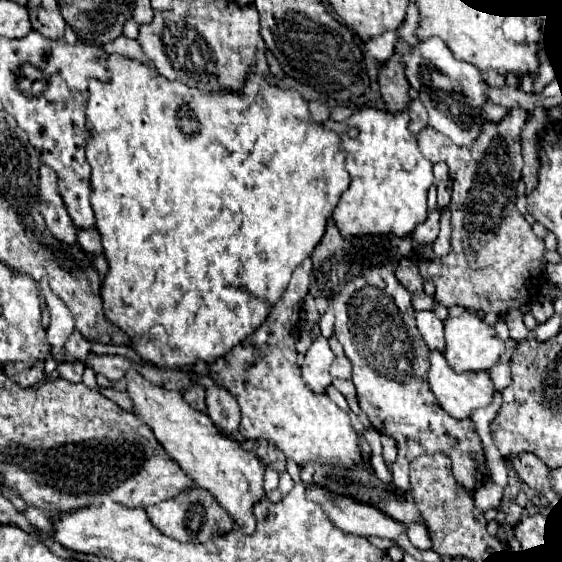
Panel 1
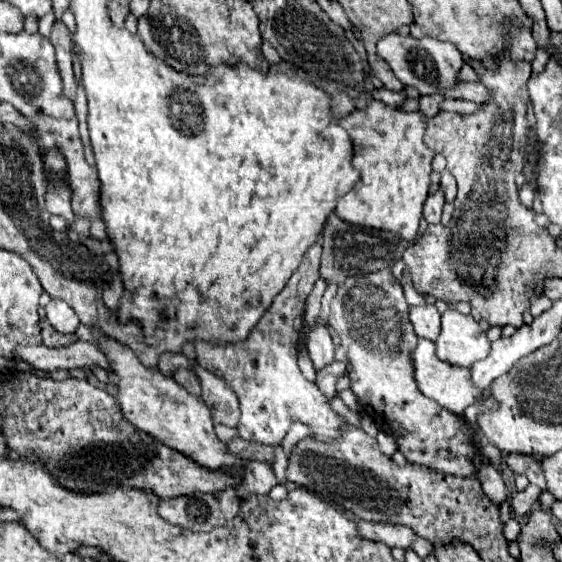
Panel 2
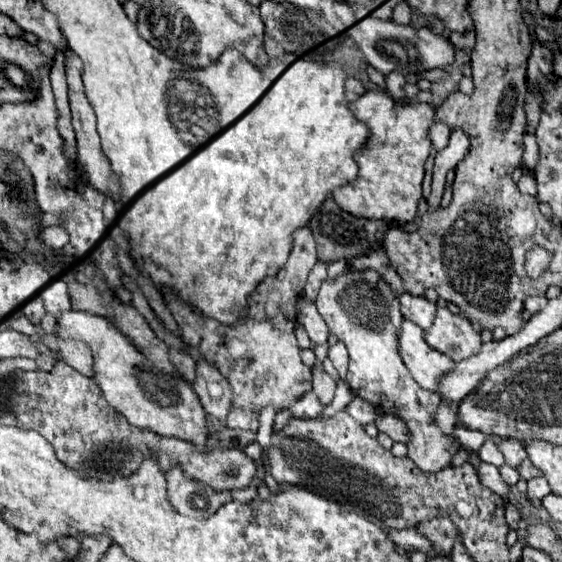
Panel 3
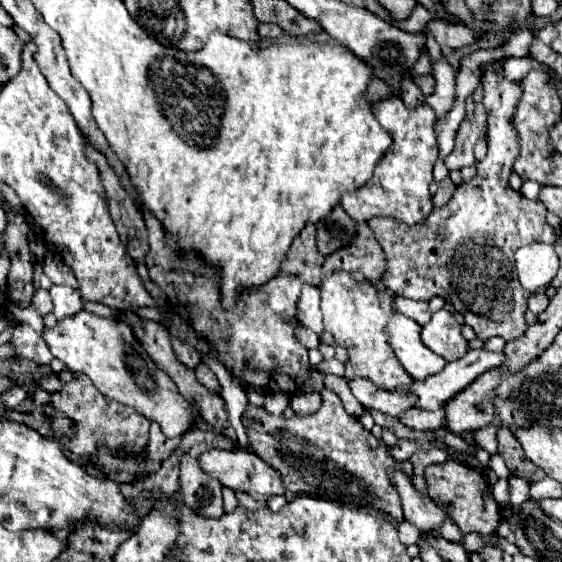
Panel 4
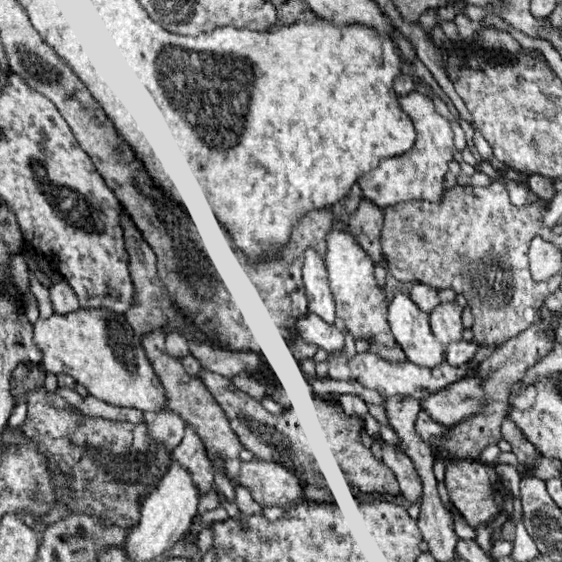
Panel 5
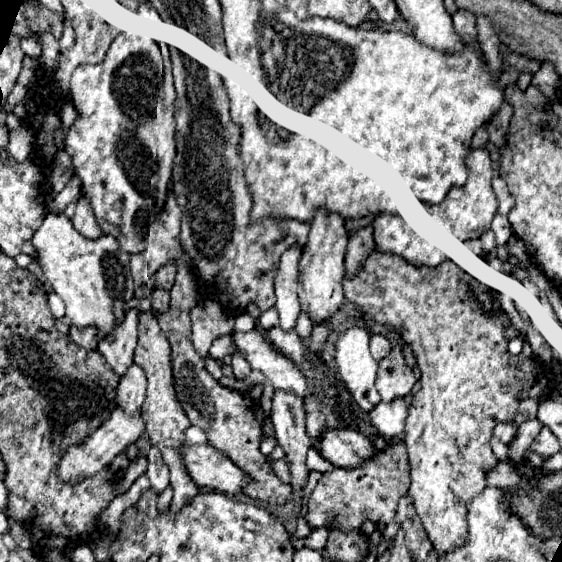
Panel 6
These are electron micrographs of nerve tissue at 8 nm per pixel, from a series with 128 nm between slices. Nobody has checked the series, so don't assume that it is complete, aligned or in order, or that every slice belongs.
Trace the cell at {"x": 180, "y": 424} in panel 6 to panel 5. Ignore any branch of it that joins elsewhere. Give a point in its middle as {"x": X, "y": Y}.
{"x": 189, "y": 398}

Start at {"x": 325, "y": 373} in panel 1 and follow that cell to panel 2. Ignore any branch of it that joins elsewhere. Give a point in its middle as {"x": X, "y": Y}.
{"x": 322, "y": 350}

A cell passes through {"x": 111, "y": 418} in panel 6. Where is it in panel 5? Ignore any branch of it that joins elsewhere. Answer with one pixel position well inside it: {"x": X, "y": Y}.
{"x": 166, "y": 516}

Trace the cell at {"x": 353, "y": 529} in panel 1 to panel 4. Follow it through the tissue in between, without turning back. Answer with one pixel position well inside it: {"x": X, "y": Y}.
{"x": 451, "y": 553}

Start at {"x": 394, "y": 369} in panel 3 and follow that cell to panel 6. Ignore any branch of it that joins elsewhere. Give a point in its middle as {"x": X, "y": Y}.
{"x": 321, "y": 272}

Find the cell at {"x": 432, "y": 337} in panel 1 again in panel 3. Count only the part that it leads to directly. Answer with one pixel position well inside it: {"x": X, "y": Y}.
{"x": 418, "y": 309}

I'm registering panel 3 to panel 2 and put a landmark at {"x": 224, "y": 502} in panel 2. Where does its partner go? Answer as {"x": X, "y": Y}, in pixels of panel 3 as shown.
{"x": 221, "y": 498}

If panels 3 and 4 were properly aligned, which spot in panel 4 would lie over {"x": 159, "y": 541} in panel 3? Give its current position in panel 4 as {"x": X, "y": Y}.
{"x": 162, "y": 544}

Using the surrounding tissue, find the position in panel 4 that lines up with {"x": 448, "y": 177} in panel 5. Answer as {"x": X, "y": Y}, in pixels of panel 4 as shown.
{"x": 436, "y": 184}

